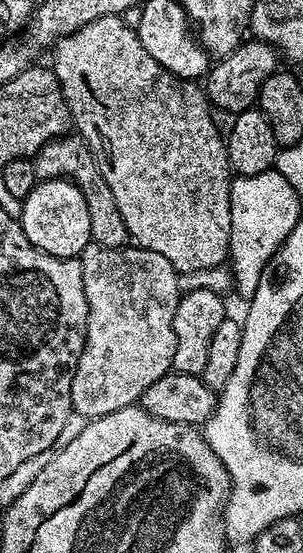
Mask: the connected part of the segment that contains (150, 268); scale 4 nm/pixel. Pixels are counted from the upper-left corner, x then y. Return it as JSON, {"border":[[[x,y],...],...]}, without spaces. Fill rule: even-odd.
{"border":[[[90,241],[78,259],[81,262],[85,297],[88,298],[89,316],[85,349],[72,382],[72,402],[75,412],[91,420],[131,407],[141,399],[148,386],[171,371],[176,352],[174,320],[182,282],[168,258],[137,246],[108,248]]]}

